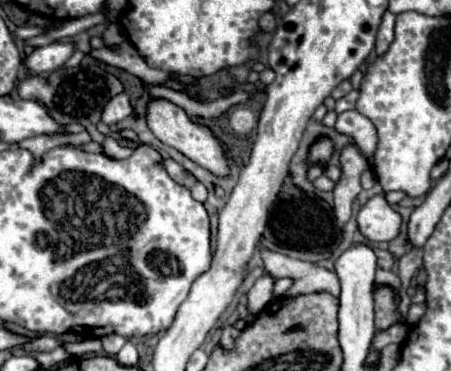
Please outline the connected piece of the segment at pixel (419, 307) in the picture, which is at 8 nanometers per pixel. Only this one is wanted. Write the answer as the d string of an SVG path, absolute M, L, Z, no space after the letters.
M419 303L419 304L411 304L408 310L408 317L407 317L407 323L410 325L416 325L418 323L418 320L424 315L424 312L426 311L426 304Z

